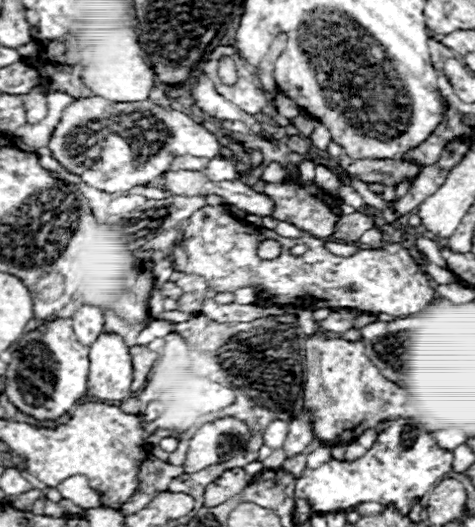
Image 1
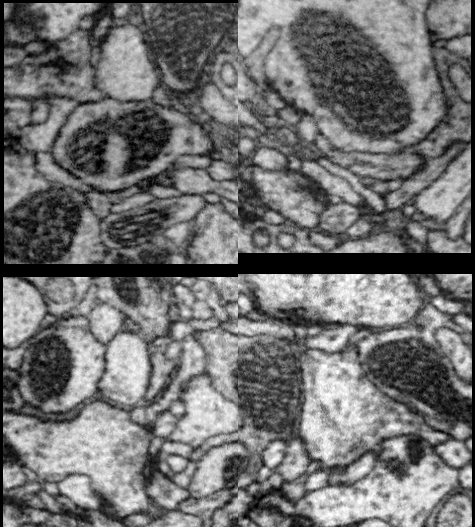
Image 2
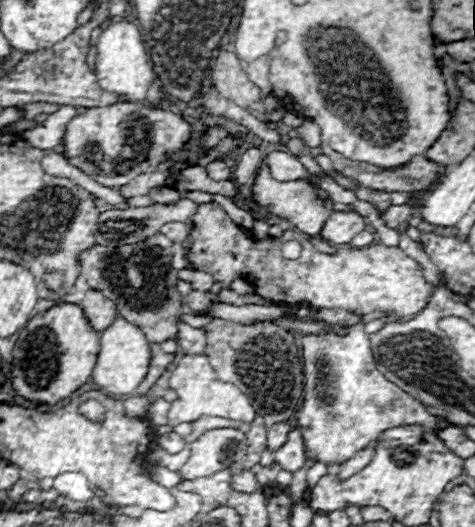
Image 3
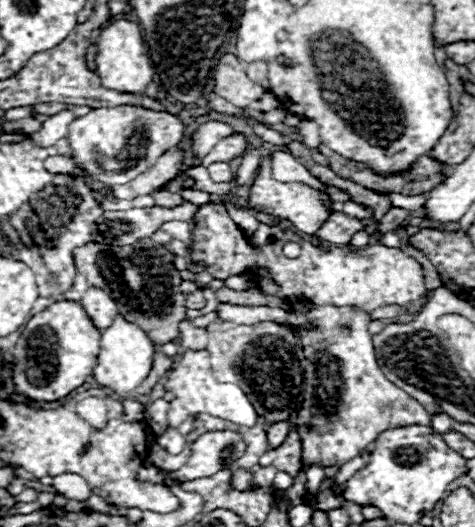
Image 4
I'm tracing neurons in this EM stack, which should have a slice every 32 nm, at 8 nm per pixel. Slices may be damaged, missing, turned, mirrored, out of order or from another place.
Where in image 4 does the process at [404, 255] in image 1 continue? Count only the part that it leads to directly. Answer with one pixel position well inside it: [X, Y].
[370, 279]

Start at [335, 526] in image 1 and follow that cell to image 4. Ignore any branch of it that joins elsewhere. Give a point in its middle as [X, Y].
[339, 520]

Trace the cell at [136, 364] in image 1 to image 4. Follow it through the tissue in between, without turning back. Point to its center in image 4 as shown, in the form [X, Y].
[162, 363]

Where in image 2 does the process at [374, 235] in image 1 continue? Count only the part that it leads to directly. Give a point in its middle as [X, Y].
[361, 229]

